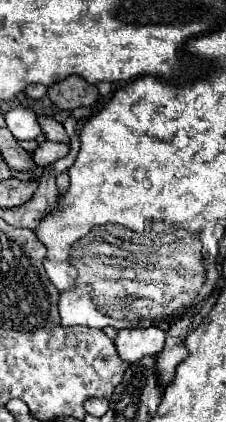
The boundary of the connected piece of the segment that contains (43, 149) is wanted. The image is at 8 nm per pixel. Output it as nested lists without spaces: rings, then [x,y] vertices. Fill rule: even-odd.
[[[44,141],[36,147],[36,151],[30,153],[32,161],[40,167],[46,167],[46,165],[52,165],[54,161],[66,157],[70,151],[70,147],[66,143],[52,143],[52,141]]]

